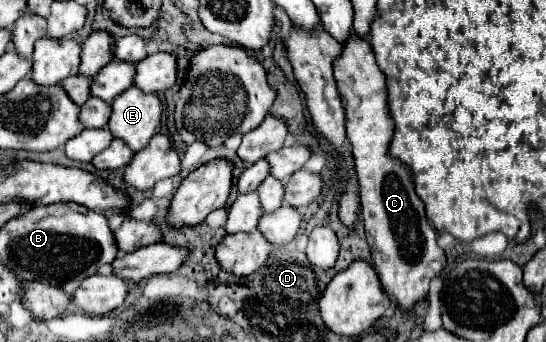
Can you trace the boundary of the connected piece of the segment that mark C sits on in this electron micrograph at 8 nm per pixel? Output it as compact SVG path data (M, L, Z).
M352 32L342 44L342 52L334 60L334 80L346 112L346 134L354 148L352 156L358 174L362 220L372 252L372 264L386 294L394 298L402 310L410 310L414 302L428 294L428 284L442 272L446 256L436 244L436 230L428 222L424 204L414 192L412 172L388 152L394 134L394 120L392 114L388 114L386 76L378 68L366 38Z

